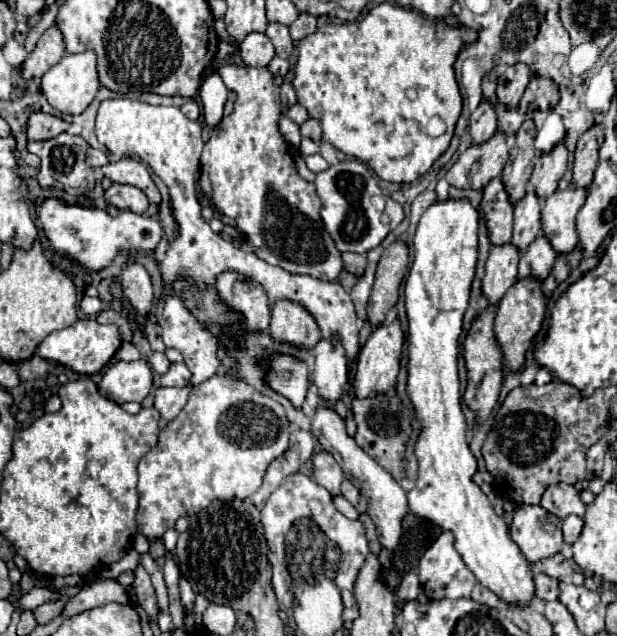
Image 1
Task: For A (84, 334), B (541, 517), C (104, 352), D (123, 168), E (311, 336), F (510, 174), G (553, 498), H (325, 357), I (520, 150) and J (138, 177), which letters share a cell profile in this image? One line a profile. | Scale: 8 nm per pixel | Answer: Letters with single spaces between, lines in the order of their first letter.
A C
B
D J
E
F I
G
H

